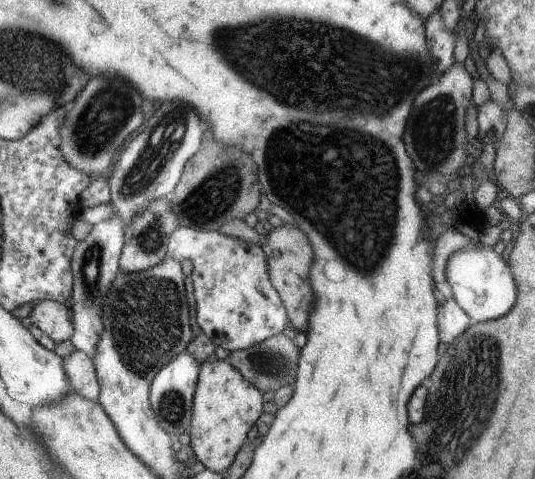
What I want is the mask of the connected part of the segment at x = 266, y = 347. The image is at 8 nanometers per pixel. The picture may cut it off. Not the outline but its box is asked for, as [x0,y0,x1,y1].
[227,332,301,394]

